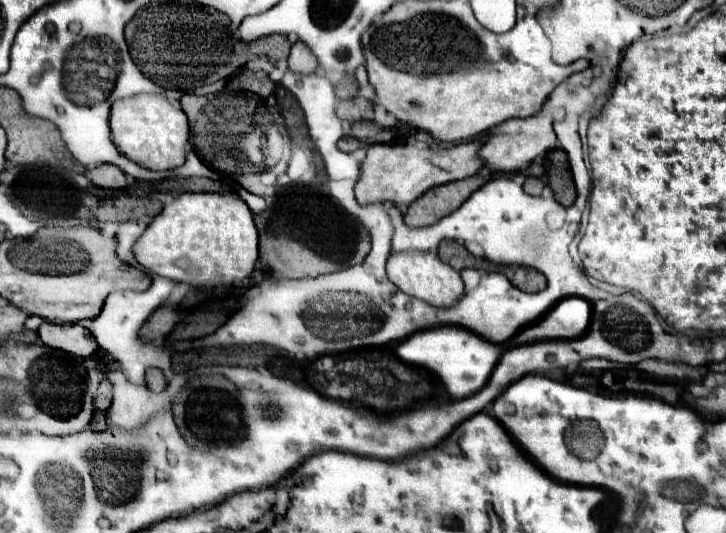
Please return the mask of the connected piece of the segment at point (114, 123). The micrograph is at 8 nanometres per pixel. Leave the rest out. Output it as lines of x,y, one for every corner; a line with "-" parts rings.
136,94
116,100
110,110
110,130
112,142
118,150
132,162
150,170
176,168
186,158
184,148
190,134
186,114
178,106
170,104
162,94

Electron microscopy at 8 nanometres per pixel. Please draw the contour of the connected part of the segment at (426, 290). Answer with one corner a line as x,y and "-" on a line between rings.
404,250
404,252
394,252
388,258
386,264
388,278
406,294
416,296
424,302
430,302
440,308
454,306
458,298
464,294
464,282
460,278
460,272
454,270
450,264
442,262
438,254
432,252
420,252
420,250

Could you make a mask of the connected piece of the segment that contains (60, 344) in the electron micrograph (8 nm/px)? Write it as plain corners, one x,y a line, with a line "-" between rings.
46,322
38,328
38,334
42,344
56,350
64,350
74,356
92,356
94,352
98,352
96,338
92,338
92,332
80,324
58,326

